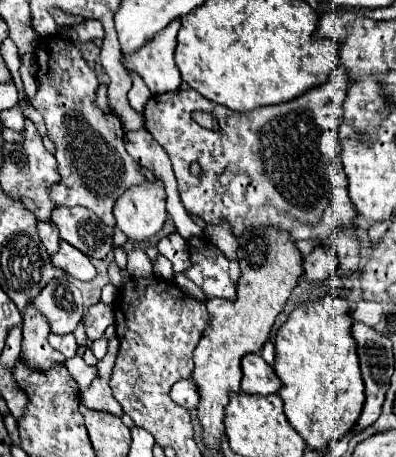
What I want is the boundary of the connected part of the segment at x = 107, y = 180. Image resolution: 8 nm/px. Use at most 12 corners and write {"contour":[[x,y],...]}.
{"contour":[[61,35],[39,41],[31,99],[55,143],[55,205],[115,231],[147,177],[97,77]]}

